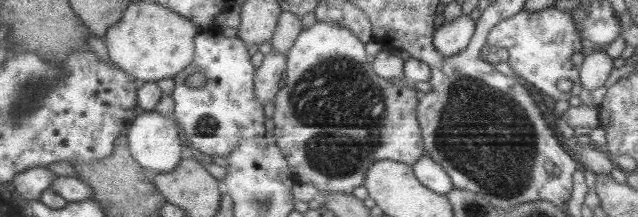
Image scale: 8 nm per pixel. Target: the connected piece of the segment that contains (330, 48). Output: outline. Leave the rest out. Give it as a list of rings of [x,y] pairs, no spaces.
[[[317,21],[309,28],[303,28],[297,36],[293,47],[286,53],[287,67],[285,73],[285,86],[282,87],[274,99],[274,121],[273,135],[275,143],[280,147],[283,157],[287,160],[288,166],[299,179],[301,183],[314,185],[323,192],[339,192],[351,194],[359,186],[364,185],[366,171],[379,160],[393,160],[409,165],[415,165],[419,158],[425,154],[424,143],[421,133],[421,126],[417,119],[418,101],[417,92],[411,88],[411,85],[397,86],[391,84],[387,79],[377,76],[373,72],[372,63],[367,63],[367,54],[365,44],[359,41],[358,37],[353,35],[346,27],[337,23],[325,23]]]

